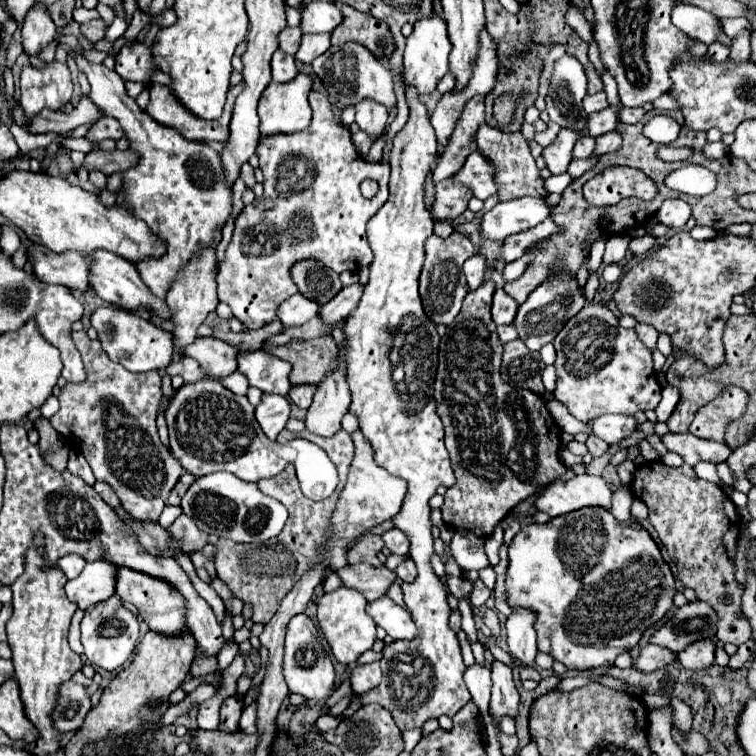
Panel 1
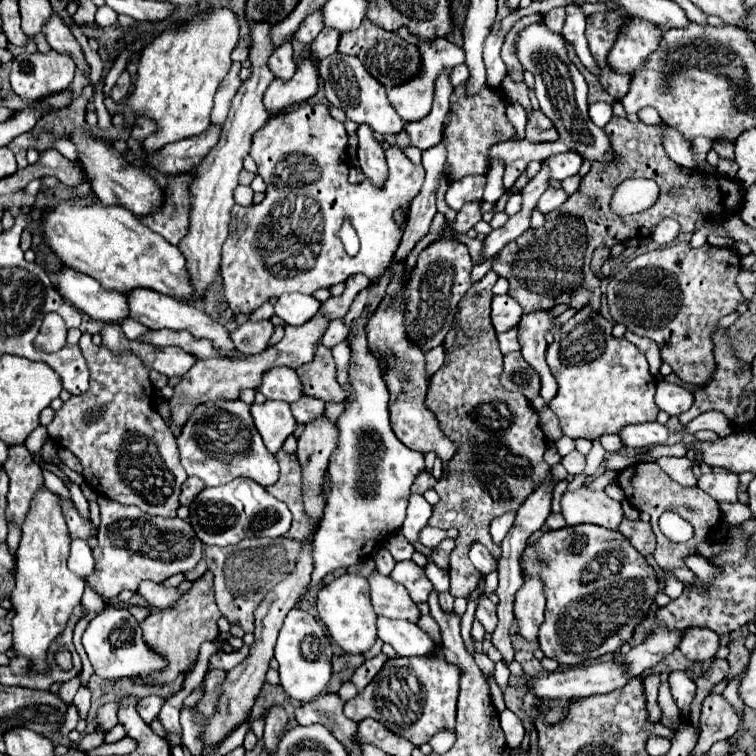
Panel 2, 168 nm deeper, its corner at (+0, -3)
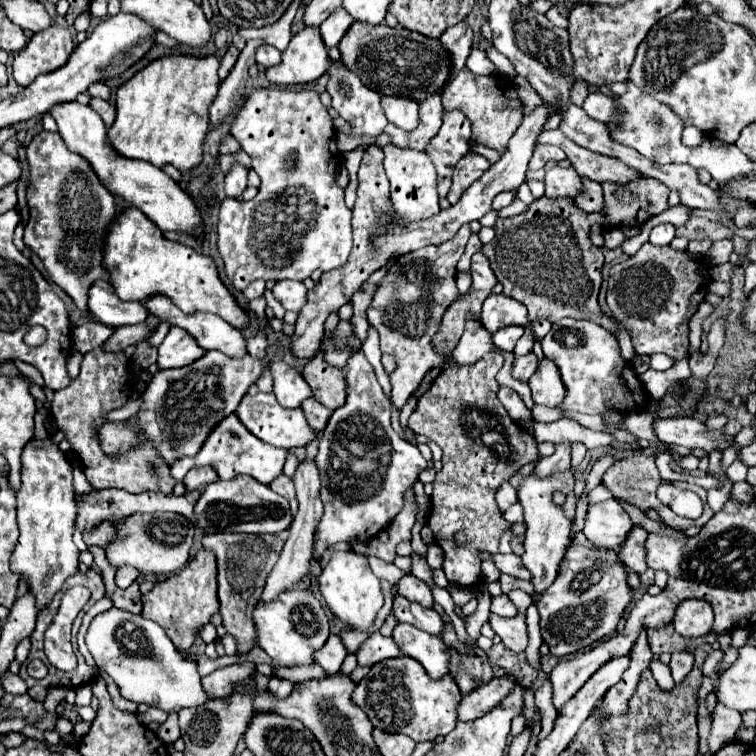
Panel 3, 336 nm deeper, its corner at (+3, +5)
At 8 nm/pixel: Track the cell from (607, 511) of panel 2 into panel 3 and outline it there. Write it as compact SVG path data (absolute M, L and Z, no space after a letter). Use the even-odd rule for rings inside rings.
M616 500L594 504L586 512L584 536L600 548L620 550L630 530L632 530L632 520Z

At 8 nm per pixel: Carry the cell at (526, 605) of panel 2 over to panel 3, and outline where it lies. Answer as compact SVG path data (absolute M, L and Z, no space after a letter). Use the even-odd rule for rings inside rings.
M572 470L566 472L558 472L554 476L546 476L540 478L534 472L530 472L528 476L522 478L516 494L518 494L518 504L524 510L524 522L528 526L526 530L526 540L524 540L524 564L526 568L532 572L532 584L536 588L536 592L544 592L558 574L560 562L566 554L566 546L570 544L570 530L572 530L572 522L564 516L562 506L558 506L554 502L554 492L562 492L564 496L568 496L574 490L574 474Z

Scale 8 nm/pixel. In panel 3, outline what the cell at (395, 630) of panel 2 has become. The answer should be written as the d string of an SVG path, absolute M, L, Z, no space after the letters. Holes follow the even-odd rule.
M398 624L394 628L394 642L402 650L402 654L418 660L430 678L442 680L452 674L450 670L450 652L442 638L430 636L410 624Z

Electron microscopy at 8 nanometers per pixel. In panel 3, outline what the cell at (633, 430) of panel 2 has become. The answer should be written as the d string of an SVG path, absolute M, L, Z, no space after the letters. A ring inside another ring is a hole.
M666 418L654 420L654 434L658 440L666 444L686 446L686 448L700 448L706 454L712 450L726 450L734 444L734 438L728 438L722 430L710 430L704 422L696 418Z

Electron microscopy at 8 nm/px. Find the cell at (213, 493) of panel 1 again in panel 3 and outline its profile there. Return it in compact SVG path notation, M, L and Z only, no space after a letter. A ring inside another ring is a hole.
M236 476L230 482L214 482L210 484L198 504L196 504L196 520L202 532L246 532L246 534L278 534L292 524L292 514L288 502L270 490L270 486L254 482L250 476Z

